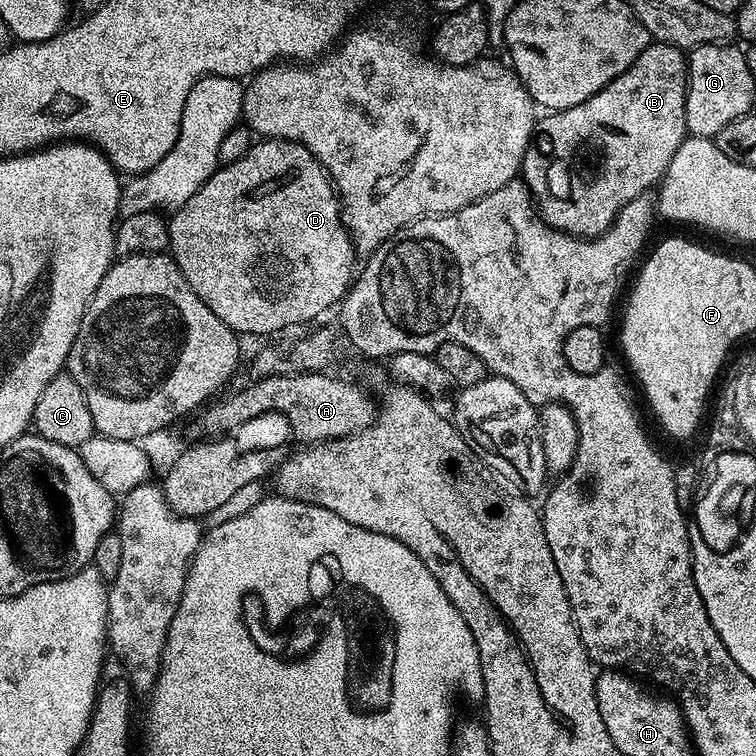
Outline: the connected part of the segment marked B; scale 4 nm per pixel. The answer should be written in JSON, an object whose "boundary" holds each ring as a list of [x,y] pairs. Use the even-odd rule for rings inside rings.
{"boundary":[[[652,42],[649,43],[648,48],[638,56],[636,61],[621,76],[611,80],[598,94],[586,98],[586,102],[578,102],[578,106],[552,110],[547,114],[541,115],[536,122],[536,135],[528,144],[522,165],[522,179],[527,184],[529,190],[531,190],[532,199],[540,215],[548,221],[553,229],[581,238],[600,236],[607,228],[611,228],[617,216],[619,216],[620,211],[625,206],[630,202],[634,202],[634,198],[645,195],[649,191],[647,188],[655,189],[659,185],[660,181],[664,178],[664,171],[668,169],[670,160],[674,158],[674,154],[678,150],[678,146],[682,146],[685,136],[689,135],[689,130],[686,126],[687,93],[688,61],[685,53],[672,44]]]}

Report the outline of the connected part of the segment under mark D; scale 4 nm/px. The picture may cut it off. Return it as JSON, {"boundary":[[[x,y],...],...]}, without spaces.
{"boundary":[[[264,138],[253,143],[250,151],[238,158],[238,162],[217,167],[215,174],[184,205],[175,209],[173,216],[176,217],[171,217],[168,223],[168,248],[172,259],[182,270],[186,282],[190,282],[194,294],[198,294],[198,298],[202,298],[202,302],[206,302],[206,306],[210,306],[210,310],[214,310],[214,314],[218,314],[218,318],[222,318],[222,322],[226,322],[226,326],[230,326],[237,334],[253,332],[256,336],[268,336],[271,332],[280,332],[283,328],[290,327],[291,324],[304,324],[307,320],[322,315],[327,308],[335,309],[352,286],[354,273],[357,271],[358,253],[348,225],[344,222],[340,197],[332,177],[321,166],[320,159],[306,145],[296,140]]]}

